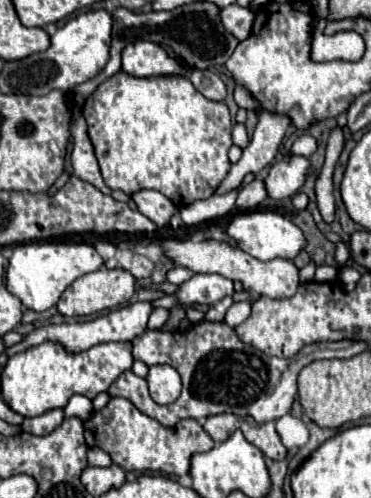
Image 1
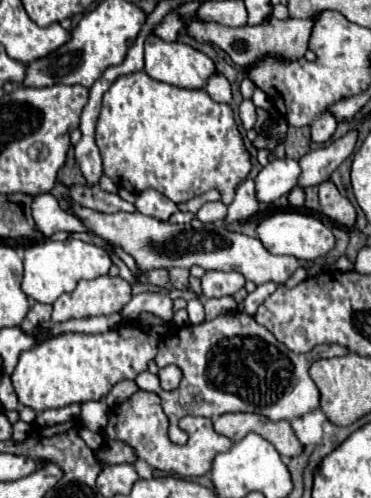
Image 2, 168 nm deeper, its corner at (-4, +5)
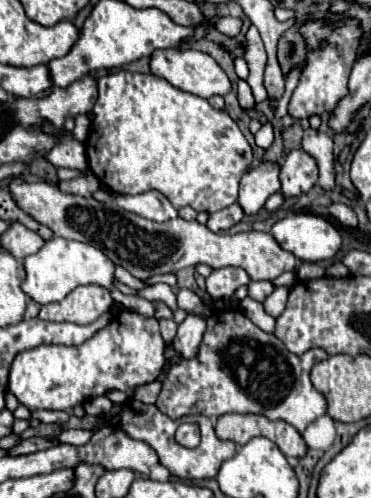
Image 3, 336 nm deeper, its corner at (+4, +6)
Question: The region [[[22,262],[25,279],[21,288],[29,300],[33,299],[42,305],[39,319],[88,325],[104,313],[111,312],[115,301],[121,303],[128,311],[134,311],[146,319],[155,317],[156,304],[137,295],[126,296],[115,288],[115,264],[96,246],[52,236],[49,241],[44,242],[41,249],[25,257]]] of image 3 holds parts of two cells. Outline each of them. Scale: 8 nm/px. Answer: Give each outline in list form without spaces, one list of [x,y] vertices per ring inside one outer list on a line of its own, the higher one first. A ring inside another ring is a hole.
[[[52,236],[44,246],[33,255],[28,255],[22,260],[25,269],[25,279],[22,282],[22,291],[29,300],[34,300],[40,305],[62,301],[68,293],[80,285],[100,285],[111,292],[114,302],[121,303],[128,311],[134,311],[143,315],[146,319],[155,317],[156,304],[147,301],[139,296],[126,296],[115,288],[114,268],[115,264],[111,259],[100,251],[96,246],[81,241],[64,239],[64,237]]]
[[[80,285],[62,301],[42,305],[39,319],[52,322],[88,325],[106,312],[111,312],[114,298],[109,289],[100,285]]]

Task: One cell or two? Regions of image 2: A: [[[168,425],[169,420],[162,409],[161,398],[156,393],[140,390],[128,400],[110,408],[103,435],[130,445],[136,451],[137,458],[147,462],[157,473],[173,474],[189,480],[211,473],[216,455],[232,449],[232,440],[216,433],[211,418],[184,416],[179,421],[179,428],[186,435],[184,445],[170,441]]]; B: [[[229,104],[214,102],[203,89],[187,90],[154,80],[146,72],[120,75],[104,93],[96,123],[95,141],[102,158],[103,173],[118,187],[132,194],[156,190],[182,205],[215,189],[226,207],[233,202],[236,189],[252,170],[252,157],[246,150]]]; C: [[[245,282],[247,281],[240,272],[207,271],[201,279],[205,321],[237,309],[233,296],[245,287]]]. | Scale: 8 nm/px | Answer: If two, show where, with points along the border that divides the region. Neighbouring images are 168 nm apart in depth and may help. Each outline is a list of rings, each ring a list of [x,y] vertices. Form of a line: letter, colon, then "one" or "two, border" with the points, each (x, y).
A: one
B: one
C: two, border (204, 297), (221, 297), (223, 295), (230, 295), (232, 297)

